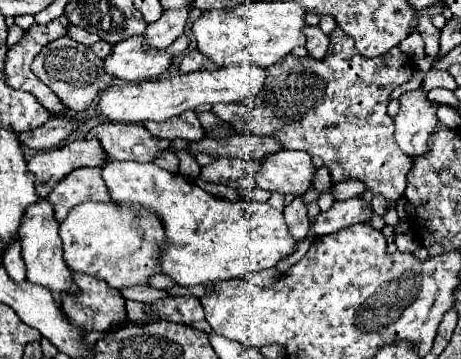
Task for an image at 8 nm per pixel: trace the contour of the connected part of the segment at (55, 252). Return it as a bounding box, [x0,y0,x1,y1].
[20,197,76,303]

